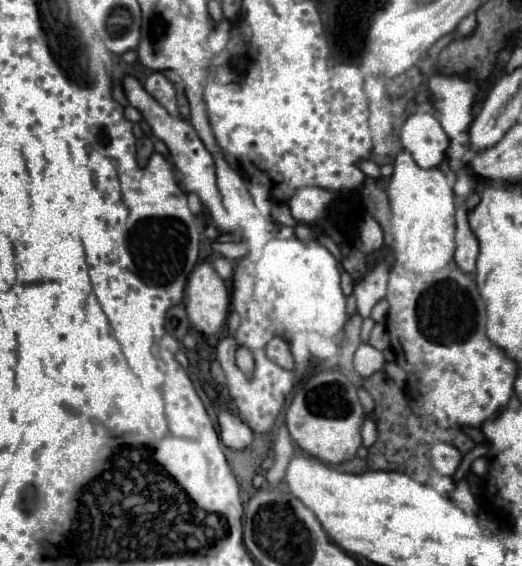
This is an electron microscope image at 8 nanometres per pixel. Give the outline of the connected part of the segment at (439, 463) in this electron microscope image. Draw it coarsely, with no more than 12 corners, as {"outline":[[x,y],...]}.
{"outline":[[435,444],[431,460],[439,474],[453,476],[463,454],[451,444]]}

